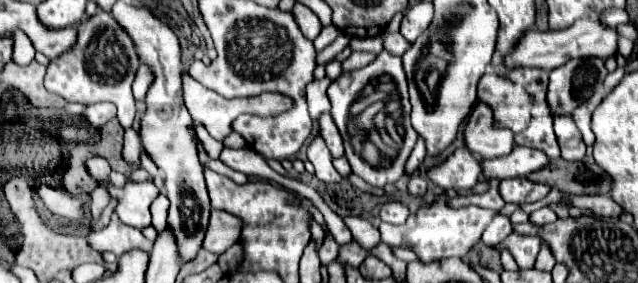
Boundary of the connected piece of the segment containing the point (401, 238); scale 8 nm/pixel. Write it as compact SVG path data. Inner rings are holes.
M442 195L434 205L418 209L418 213L412 213L404 225L388 225L382 223L380 235L382 243L386 245L400 245L412 249L420 261L440 261L446 257L464 257L478 241L490 219L496 211L482 209L482 207L462 207L462 209L450 209L446 205L446 195Z

